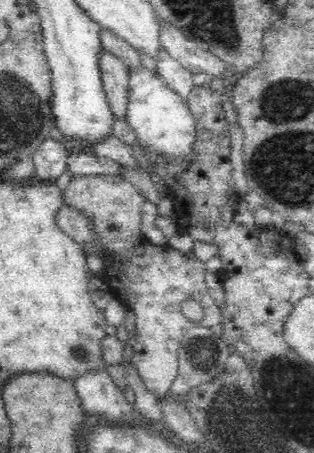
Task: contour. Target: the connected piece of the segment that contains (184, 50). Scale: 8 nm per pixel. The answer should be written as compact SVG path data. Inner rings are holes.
M158 18L156 24L158 24L156 26L158 28L158 42L162 44L162 48L168 50L168 54L172 58L180 60L186 70L190 70L192 74L212 76L214 80L220 80L220 82L226 78L226 82L232 86L238 84L240 74L232 68L232 64L228 64L222 58L200 48L178 26L174 26L162 18Z

